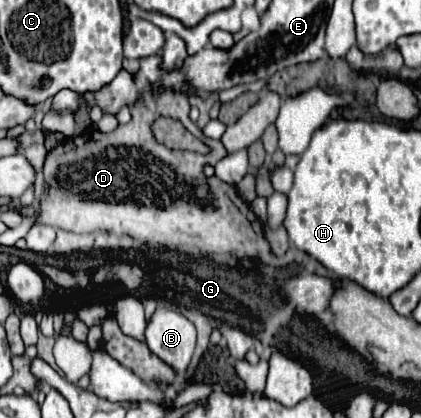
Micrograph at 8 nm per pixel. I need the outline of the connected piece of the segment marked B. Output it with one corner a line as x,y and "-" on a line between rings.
158,307
146,325
146,345
164,363
174,367
178,373
186,371
194,347
196,347
196,327
182,313

